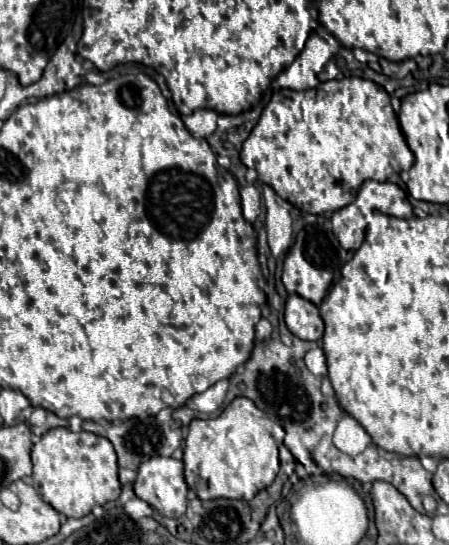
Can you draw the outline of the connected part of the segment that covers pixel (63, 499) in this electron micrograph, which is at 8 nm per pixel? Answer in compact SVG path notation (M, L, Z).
M57 427L39 437L31 449L33 463L33 487L55 511L65 517L83 517L91 513L95 505L105 505L121 495L117 479L117 457L113 445L105 437L81 431L71 433L65 427Z

